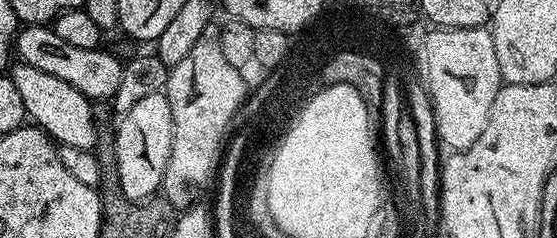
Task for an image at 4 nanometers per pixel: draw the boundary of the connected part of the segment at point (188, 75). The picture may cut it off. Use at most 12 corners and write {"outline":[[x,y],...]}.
{"outline":[[218,28],[170,68],[160,189],[185,210],[223,161],[248,97]]}

